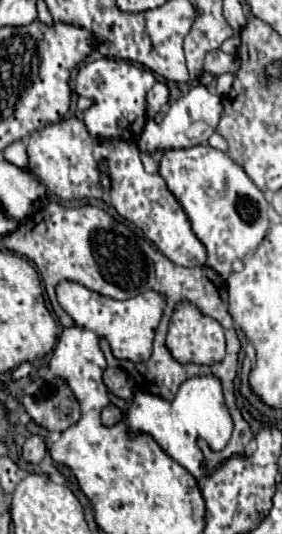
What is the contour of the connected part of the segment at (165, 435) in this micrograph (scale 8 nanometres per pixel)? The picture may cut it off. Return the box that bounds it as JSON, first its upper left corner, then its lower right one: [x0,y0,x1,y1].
[125,374,233,480]

